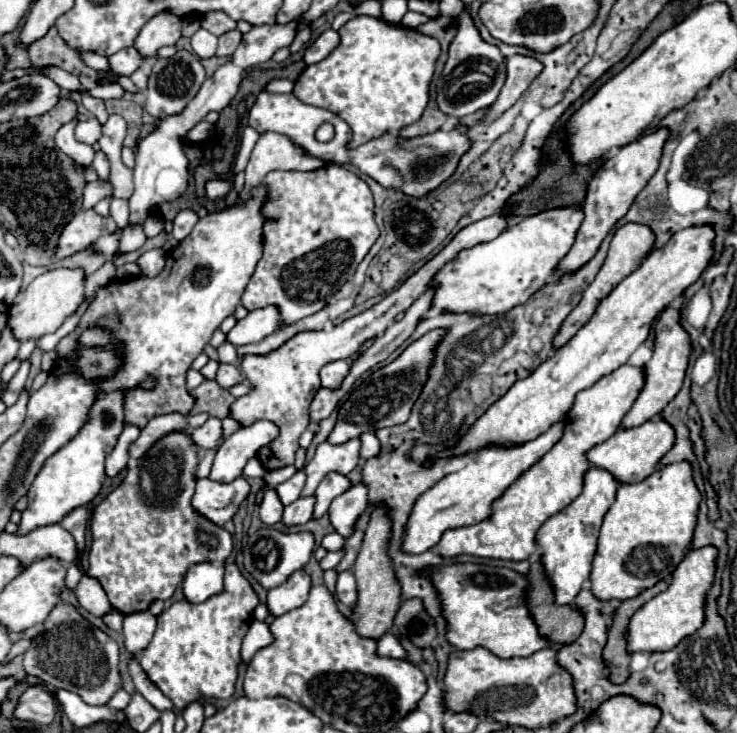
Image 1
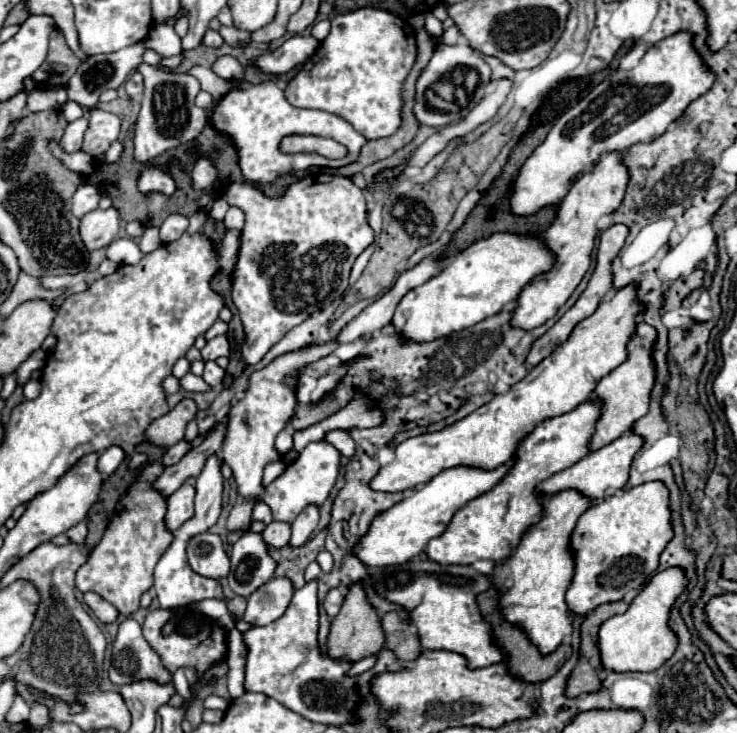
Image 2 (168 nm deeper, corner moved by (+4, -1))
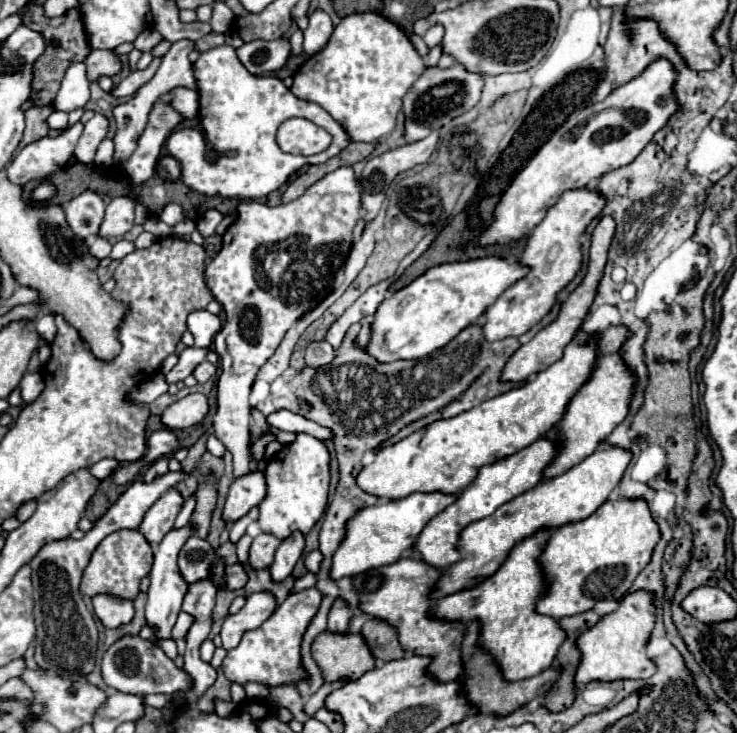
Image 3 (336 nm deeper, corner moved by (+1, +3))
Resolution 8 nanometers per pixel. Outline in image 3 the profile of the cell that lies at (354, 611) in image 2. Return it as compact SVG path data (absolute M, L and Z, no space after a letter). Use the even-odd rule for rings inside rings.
M326 631L318 635L312 643L312 659L320 667L326 683L338 679L350 683L374 667L374 657L360 633L336 635Z

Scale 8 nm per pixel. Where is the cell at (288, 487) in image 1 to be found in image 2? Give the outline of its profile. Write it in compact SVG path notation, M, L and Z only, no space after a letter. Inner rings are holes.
M259 501L259 503L255 505L255 509L253 509L251 519L253 519L253 521L265 521L265 523L271 523L271 521L273 521L273 519L271 519L271 507L267 507L267 503Z

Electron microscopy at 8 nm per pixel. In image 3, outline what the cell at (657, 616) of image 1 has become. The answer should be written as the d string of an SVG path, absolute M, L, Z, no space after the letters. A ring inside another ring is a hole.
M646 591L624 595L616 611L604 615L594 627L584 631L576 639L580 663L574 675L574 685L586 685L590 681L610 683L620 679L648 679L650 675L654 675L656 665L646 657L646 643L652 629L654 629L652 595Z

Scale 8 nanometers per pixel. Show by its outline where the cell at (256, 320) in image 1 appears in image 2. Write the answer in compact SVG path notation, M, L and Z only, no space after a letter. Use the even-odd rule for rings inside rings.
M219 335L211 341L207 341L207 345L201 349L201 355L203 355L203 361L209 361L209 359L217 359L217 357L227 357L231 353L231 343L229 343L229 335Z

